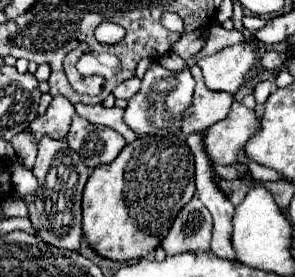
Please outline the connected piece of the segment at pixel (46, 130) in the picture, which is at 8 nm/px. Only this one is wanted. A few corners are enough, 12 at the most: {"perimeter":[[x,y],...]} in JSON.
{"perimeter":[[56,96],[46,114],[26,130],[40,136],[66,138],[74,106]]}

